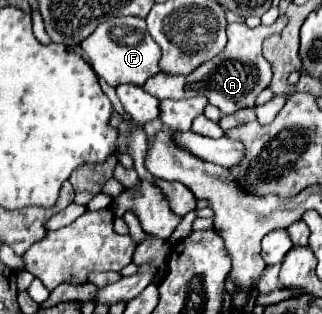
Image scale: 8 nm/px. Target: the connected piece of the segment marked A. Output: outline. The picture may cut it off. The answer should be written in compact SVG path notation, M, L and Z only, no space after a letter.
M280 16L272 26L258 26L258 28L248 28L246 24L232 22L228 24L228 30L226 30L228 32L226 50L218 54L218 58L204 62L202 66L198 66L198 70L194 70L188 76L170 78L164 74L156 74L142 88L158 100L168 100L168 98L180 100L180 98L192 98L192 96L202 94L210 100L210 104L218 106L222 114L232 114L234 110L240 110L242 106L254 108L254 98L264 88L268 88L272 80L272 66L262 56L262 42L272 34L280 34L286 24L288 24L286 16Z

